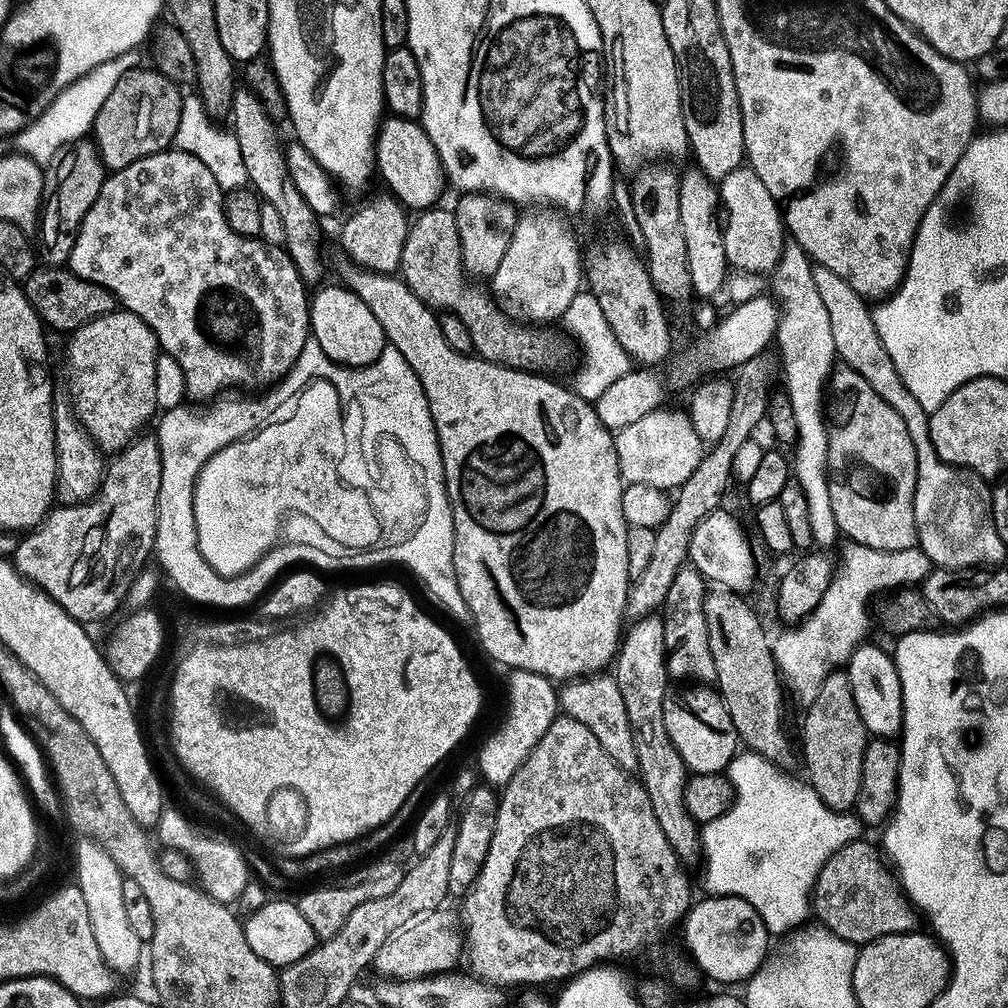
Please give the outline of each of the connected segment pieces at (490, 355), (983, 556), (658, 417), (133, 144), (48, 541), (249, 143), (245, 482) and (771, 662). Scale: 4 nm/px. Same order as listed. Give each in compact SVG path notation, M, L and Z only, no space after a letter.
M440 207L425 208L417 215L420 216L417 220L415 217L411 221L406 246L402 246L402 258L398 269L400 279L405 284L411 284L413 292L421 298L432 296L437 292L440 295L440 304L444 307L444 310L460 316L462 322L466 322L466 330L470 330L472 349L481 360L488 360L491 364L504 364L508 368L519 368L521 370L548 370L544 368L554 367L556 364L556 336L554 333L547 332L549 329L544 326L523 328L525 325L508 315L487 291L484 293L482 289L471 288L467 284L469 281L466 279L466 273L461 267L463 258L455 211L451 207Z
M816 264L812 273L814 274L814 286L818 286L818 294L822 294L822 302L826 302L826 311L830 314L830 327L834 333L837 357L847 367L862 374L862 378L866 378L866 382L870 382L870 386L874 386L876 393L886 402L890 402L890 406L894 406L894 410L898 410L898 414L902 414L902 418L906 422L906 430L910 430L910 442L914 442L916 451L914 522L916 523L916 538L920 551L925 552L929 561L938 568L978 568L1003 565L1006 545L1002 542L1002 538L998 538L998 530L994 526L992 488L989 481L985 477L979 476L977 472L970 472L967 468L957 468L956 465L947 464L942 458L938 458L938 454L930 442L929 413L924 412L922 406L918 406L918 398L914 398L914 394L910 394L910 390L906 390L890 354L886 354L884 338L876 328L874 312L869 301L865 300L863 296L859 296L850 286L850 282L838 278L838 274L826 270L826 266Z
M656 409L650 414L646 414L645 417L638 418L638 421L634 422L633 425L619 429L615 433L619 472L627 485L646 485L665 492L676 490L692 476L692 472L696 470L696 466L703 458L706 452L703 440L694 430L687 413L666 409Z
M152 66L133 68L118 78L118 86L110 90L110 98L102 102L102 110L98 110L98 118L92 124L96 152L105 169L117 172L130 166L130 162L138 162L138 158L173 147L183 102L181 85Z
M137 435L107 461L100 488L89 500L53 507L41 524L20 536L18 550L10 557L28 583L35 584L70 618L85 626L106 619L120 603L125 603L128 587L156 547L156 499L158 486L162 486L162 454L155 435L144 435Z
M246 86L237 87L235 94L232 96L232 110L230 113L231 120L234 120L232 127L233 136L238 140L240 152L242 154L242 162L246 166L248 181L251 187L269 203L274 206L280 218L282 218L282 226L285 227L285 242L283 247L286 249L289 258L294 262L294 266L298 270L298 274L304 279L305 285L316 286L325 279L324 264L320 261L320 252L312 245L312 235L316 232L316 223L318 217L314 210L310 210L310 206L306 202L306 198L302 198L302 194L298 192L297 184L290 177L289 167L286 166L283 141L280 140L278 134L277 123L270 119L268 111L264 104L257 98L253 92L249 91Z
M314 384L304 394L300 408L292 408L286 420L266 423L243 440L227 444L222 450L216 451L205 462L195 482L195 530L199 552L220 576L239 576L247 572L279 541L278 532L283 523L276 520L276 464L280 464L280 472L284 472L284 468L292 468L288 476L292 476L292 484L296 484L296 468L308 468L308 460L312 460L312 456L341 455L344 439L338 422L336 400L336 394L328 384Z
M712 590L705 595L704 613L706 614L707 630L710 634L710 652L714 654L714 666L716 667L715 683L720 696L723 697L729 714L733 716L734 726L737 728L739 743L755 755L762 756L781 770L798 764L798 752L792 749L792 740L784 729L784 696L782 682L778 677L774 644L768 640L768 632L760 621L760 616L747 604L745 597L739 592L727 590Z

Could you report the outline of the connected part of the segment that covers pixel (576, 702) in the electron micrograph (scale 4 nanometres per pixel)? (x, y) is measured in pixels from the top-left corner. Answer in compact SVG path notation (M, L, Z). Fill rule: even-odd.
M593 674L569 680L559 689L560 708L563 715L582 722L602 742L602 750L618 762L624 772L635 773L638 769L638 746L634 746L634 734L630 730L630 718L626 714L626 702L622 702L622 690L612 674Z

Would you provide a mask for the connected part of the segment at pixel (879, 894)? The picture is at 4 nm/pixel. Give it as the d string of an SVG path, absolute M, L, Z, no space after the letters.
M861 838L842 846L822 866L812 888L811 911L823 927L843 934L848 944L863 946L890 934L902 934L917 927L918 912L904 894L897 873L887 864L881 849Z

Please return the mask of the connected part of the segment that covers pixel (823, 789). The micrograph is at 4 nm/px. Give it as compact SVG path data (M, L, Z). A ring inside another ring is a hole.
M837 670L829 674L826 682L822 682L822 690L818 690L818 698L807 705L804 716L804 752L802 748L802 768L808 771L807 783L836 812L846 812L856 807L858 790L862 786L862 758L870 739L867 726L862 722L862 714L858 714L858 706L854 702L854 690L850 686L847 671Z

